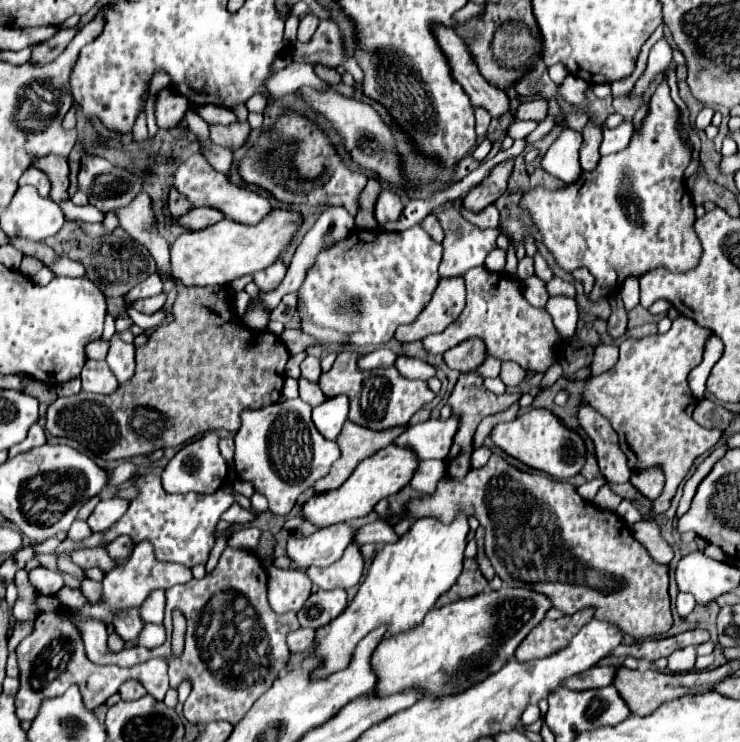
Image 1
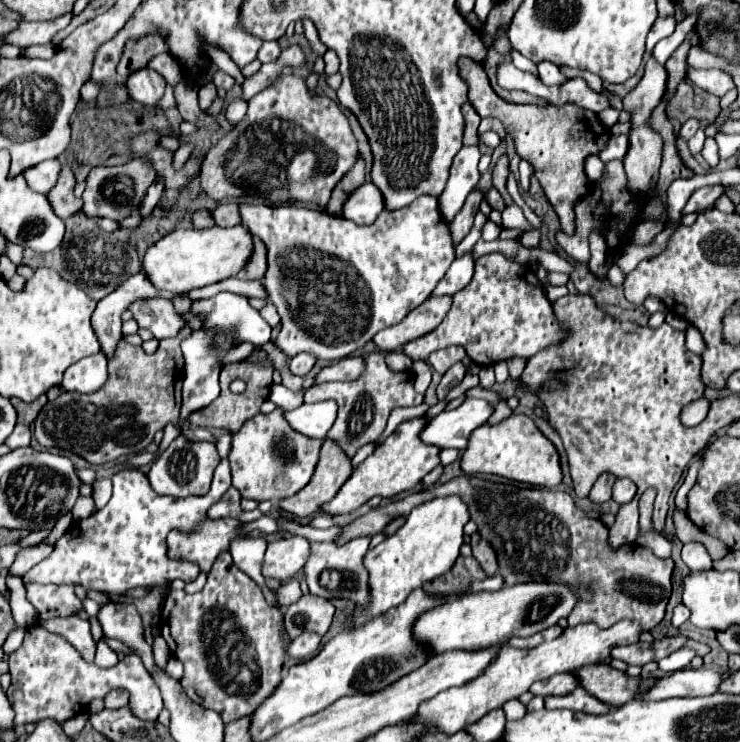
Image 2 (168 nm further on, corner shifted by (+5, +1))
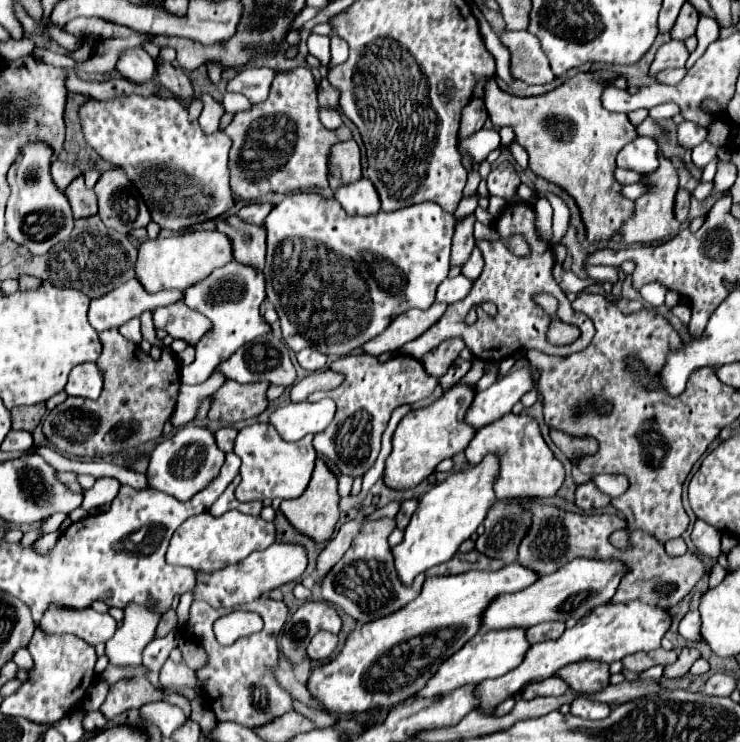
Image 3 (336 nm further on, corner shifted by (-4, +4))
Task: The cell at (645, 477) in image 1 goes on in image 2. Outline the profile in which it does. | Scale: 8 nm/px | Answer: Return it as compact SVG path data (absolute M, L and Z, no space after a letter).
M618 478L614 484L614 490L612 490L612 498L618 504L628 504L628 502L632 502L634 496L636 496L636 484L628 478Z

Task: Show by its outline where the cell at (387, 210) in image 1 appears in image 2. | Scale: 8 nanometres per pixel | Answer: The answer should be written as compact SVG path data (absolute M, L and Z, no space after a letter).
M366 182L348 196L348 202L344 204L344 218L356 224L372 224L382 210L386 210L382 192L372 182Z

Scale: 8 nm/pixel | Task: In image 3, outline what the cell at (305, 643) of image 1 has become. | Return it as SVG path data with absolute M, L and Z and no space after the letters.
M319 631L319 633L311 639L307 653L309 653L309 657L315 659L315 661L327 661L327 659L331 659L331 657L335 655L337 645L339 645L337 635L333 635L333 633L329 633L329 631Z

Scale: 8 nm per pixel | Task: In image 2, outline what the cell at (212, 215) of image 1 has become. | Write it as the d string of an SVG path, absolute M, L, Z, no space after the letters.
M218 204L214 210L210 210L214 222L218 226L236 226L240 224L240 214L238 214L238 204Z

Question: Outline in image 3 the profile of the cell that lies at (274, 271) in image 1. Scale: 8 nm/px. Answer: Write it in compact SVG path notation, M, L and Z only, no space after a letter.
M229 217L217 223L217 231L229 235L233 257L239 263L249 263L251 267L263 269L265 265L265 227L245 223L239 217Z

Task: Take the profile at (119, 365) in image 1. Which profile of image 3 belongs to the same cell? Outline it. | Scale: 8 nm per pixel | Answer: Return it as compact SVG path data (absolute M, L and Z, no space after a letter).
M131 279L107 295L91 299L89 323L95 331L121 327L129 319L139 317L143 311L155 311L157 307L175 303L179 299L181 291L159 291L151 295L137 283L137 279Z

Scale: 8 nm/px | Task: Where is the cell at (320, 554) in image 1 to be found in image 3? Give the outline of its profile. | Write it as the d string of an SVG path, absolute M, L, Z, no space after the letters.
M273 543L265 551L253 551L251 555L243 557L237 563L231 563L219 571L205 573L205 571L195 571L197 583L193 587L193 601L205 601L211 607L219 609L231 609L243 603L251 603L253 599L259 599L261 595L289 583L297 581L307 567L307 555L305 549L299 545L287 545L287 543Z

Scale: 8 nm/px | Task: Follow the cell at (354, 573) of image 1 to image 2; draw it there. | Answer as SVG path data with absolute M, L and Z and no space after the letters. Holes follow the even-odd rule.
M354 538L354 540L350 540L348 544L342 544L342 546L312 542L312 558L304 566L304 574L308 578L310 592L316 594L316 596L330 598L330 600L332 598L352 598L352 602L356 606L364 606L364 602L368 602L368 572L364 570L362 558L368 550L368 544L370 544L370 538ZM330 570L340 572L342 580L338 582L338 586L326 588L326 586L322 586L322 574L330 572Z

